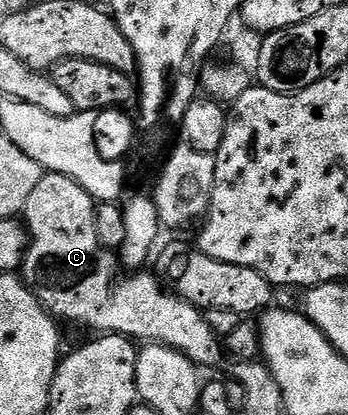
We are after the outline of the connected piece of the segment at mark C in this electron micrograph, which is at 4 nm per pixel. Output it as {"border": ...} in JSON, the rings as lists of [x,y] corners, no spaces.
{"border":[[[42,173],[35,192],[31,192],[23,211],[23,225],[27,231],[27,249],[19,271],[29,291],[41,301],[42,306],[54,319],[65,322],[78,322],[81,326],[90,326],[93,332],[119,334],[123,338],[136,340],[141,344],[157,343],[178,350],[198,367],[213,366],[223,358],[223,342],[207,324],[204,313],[170,292],[152,273],[137,272],[125,276],[118,286],[109,290],[109,282],[117,278],[119,258],[114,251],[102,246],[95,232],[94,199],[73,178],[62,174]]]}

